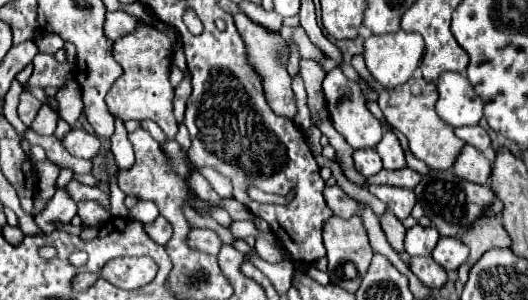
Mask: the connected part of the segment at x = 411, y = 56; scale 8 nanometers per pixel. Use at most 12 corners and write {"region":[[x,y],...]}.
{"region":[[396,31],[370,35],[364,59],[386,89],[420,67],[424,39]]}

